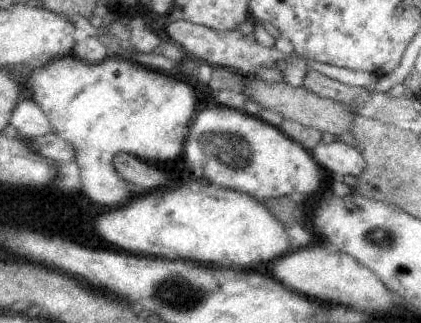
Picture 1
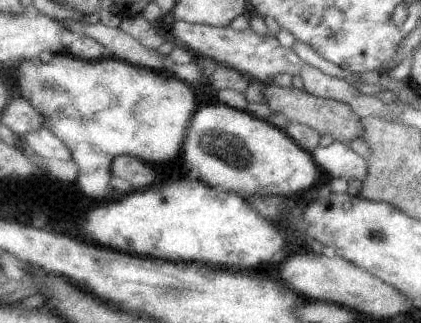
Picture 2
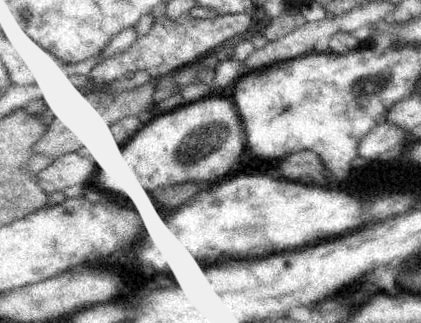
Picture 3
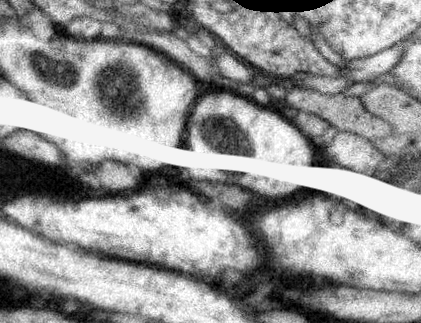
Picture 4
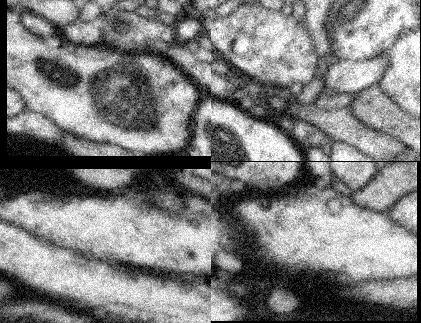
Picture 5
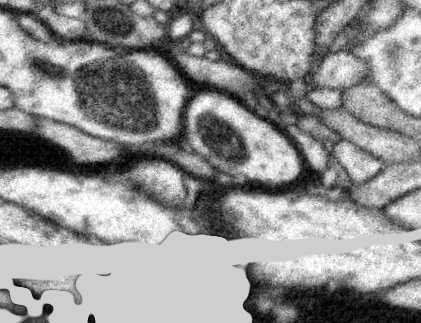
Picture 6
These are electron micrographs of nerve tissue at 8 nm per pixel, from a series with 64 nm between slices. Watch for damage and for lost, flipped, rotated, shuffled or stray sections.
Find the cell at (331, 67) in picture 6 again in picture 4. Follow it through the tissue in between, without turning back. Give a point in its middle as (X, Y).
(361, 70)

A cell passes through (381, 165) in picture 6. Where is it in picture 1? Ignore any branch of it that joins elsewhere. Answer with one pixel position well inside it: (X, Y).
(338, 159)

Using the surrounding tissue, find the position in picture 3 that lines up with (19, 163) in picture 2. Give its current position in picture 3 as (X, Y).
(407, 158)

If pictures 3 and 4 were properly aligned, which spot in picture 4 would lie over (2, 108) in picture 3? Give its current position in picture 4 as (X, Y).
(408, 89)

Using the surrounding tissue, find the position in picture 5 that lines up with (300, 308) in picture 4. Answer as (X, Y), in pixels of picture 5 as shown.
(299, 289)

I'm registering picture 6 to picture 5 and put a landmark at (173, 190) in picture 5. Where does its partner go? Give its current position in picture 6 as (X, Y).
(171, 169)

